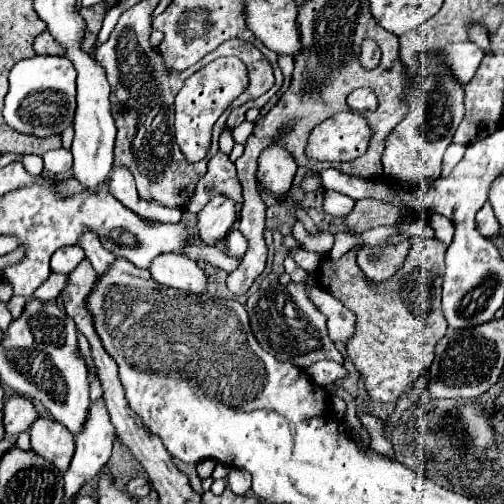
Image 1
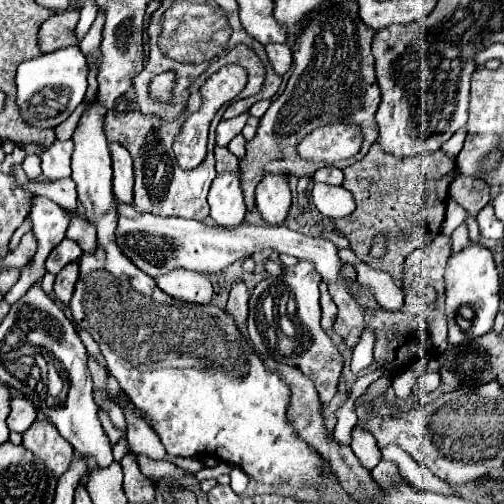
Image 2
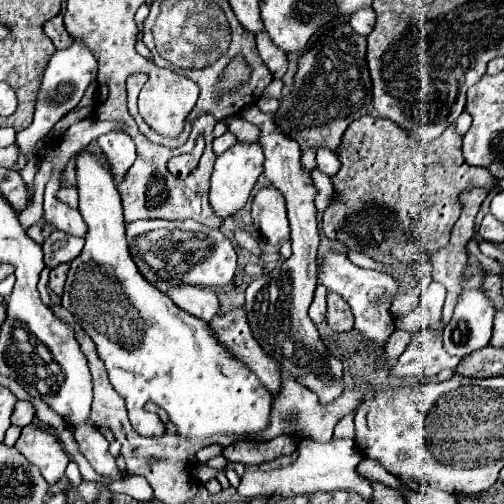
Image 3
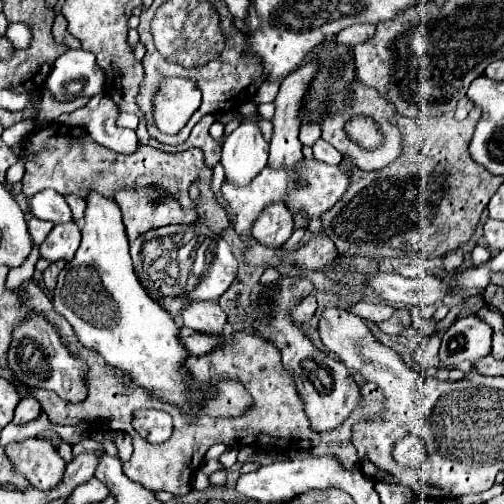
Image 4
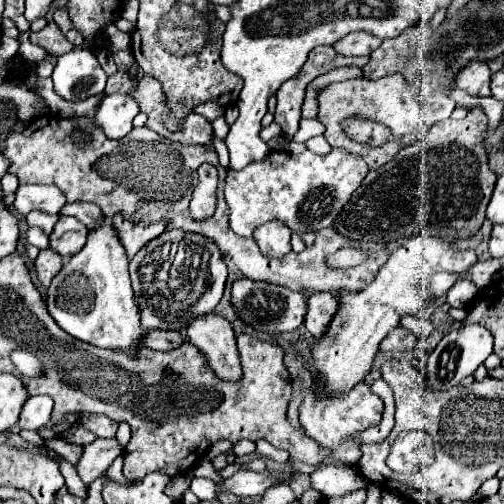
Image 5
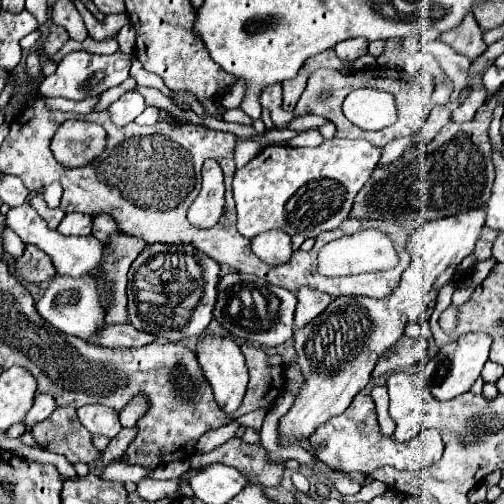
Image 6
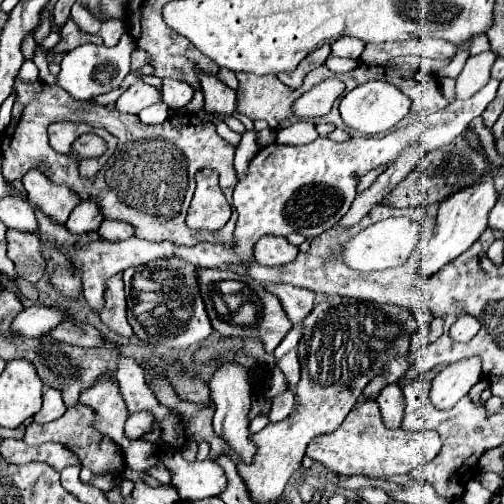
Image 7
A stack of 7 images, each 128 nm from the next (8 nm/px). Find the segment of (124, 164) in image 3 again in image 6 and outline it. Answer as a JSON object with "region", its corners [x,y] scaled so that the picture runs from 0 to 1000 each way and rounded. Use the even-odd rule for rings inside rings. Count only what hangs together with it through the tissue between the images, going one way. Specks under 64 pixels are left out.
{"region":[[[258,179],[250,183],[246,190],[238,190],[218,214],[218,230],[222,230],[222,242],[230,250],[250,250],[254,242],[262,242],[274,226],[282,226],[282,218],[290,214],[286,206],[286,190],[270,179]]]}

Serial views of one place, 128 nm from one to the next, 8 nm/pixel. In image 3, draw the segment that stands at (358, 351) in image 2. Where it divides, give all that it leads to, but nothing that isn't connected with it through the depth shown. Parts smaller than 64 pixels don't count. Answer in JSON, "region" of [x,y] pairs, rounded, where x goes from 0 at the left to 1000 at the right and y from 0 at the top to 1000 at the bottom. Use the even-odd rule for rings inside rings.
{"region":[[[270,437],[250,444],[254,488],[278,544],[317,579],[333,579],[349,563],[389,563],[433,571],[460,560],[468,540],[468,500],[460,480],[437,460],[385,437]],[[647,504],[643,516],[639,516],[635,560],[651,575],[675,583],[694,603],[698,623],[706,631],[702,647],[714,655],[714,667],[718,667],[718,675],[726,679],[730,690],[746,694],[746,690],[766,683],[766,675],[782,659],[782,643],[774,635],[770,611],[774,611],[774,603],[778,603],[778,595],[782,595],[782,587],[790,583],[790,571],[794,571],[790,556],[782,548],[762,544],[762,540],[746,540],[746,536],[710,532],[683,504]]]}

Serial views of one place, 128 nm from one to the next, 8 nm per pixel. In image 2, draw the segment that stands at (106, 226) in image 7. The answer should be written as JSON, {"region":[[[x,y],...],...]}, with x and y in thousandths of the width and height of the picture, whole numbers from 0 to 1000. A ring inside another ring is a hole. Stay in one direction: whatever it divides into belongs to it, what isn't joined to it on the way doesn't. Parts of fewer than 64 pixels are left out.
{"region":[[[28,337],[28,349],[32,349],[36,365],[48,369],[56,381],[63,381],[71,389],[91,389],[135,421],[151,417],[151,409],[155,409],[151,365],[143,353],[123,353],[111,361],[71,361],[71,357],[56,357],[48,337]]]}

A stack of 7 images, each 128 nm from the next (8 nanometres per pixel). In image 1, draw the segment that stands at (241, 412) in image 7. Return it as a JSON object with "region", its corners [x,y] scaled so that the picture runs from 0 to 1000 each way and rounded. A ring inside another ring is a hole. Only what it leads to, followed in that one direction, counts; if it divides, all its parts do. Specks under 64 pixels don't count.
{"region":[[[321,504],[298,528],[302,552],[321,563],[361,579],[401,583],[409,575],[409,544],[405,536],[365,504]]]}

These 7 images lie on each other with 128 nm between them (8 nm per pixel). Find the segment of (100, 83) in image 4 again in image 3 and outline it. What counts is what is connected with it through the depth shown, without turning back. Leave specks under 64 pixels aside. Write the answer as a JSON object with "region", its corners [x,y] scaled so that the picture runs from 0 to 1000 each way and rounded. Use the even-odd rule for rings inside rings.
{"region":[[[147,83],[139,95],[115,99],[99,115],[99,123],[87,139],[87,151],[83,151],[83,171],[75,179],[67,242],[48,262],[36,262],[36,278],[32,278],[56,321],[67,313],[67,294],[71,294],[75,278],[91,274],[99,266],[99,258],[107,254],[107,246],[159,202],[171,175],[190,159],[190,147],[194,147],[194,123],[190,123],[187,107],[167,87]]]}

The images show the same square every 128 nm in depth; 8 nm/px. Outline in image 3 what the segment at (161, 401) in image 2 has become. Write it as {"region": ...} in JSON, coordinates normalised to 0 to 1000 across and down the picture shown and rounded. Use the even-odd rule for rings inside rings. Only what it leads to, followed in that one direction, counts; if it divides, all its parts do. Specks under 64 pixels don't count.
{"region":[[[163,306],[151,325],[159,425],[175,448],[171,484],[151,516],[139,520],[123,607],[151,627],[151,639],[190,683],[190,698],[214,734],[214,750],[250,798],[306,798],[325,810],[365,869],[413,869],[421,861],[508,861],[532,841],[540,782],[520,766],[504,738],[468,718],[440,690],[409,639],[361,619],[329,583],[302,571],[274,540],[254,500],[250,444],[238,385],[226,353],[187,306]]]}

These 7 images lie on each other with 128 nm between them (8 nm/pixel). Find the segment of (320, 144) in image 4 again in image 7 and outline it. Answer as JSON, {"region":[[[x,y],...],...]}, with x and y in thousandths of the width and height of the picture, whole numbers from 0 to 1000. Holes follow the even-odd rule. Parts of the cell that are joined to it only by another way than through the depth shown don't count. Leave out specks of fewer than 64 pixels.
{"region":[[[587,242],[563,258],[552,258],[548,282],[556,286],[611,286],[631,274],[623,246],[615,242]]]}

